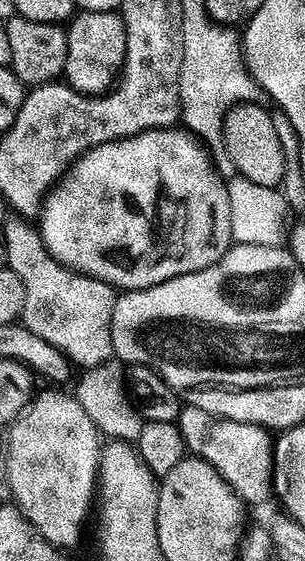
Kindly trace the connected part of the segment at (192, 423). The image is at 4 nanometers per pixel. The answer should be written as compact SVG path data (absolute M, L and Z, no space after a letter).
M193 405L180 410L178 424L182 431L184 448L193 457L201 457L238 496L249 506L260 505L272 492L272 446L274 437L262 425L238 423L234 419L215 417Z

